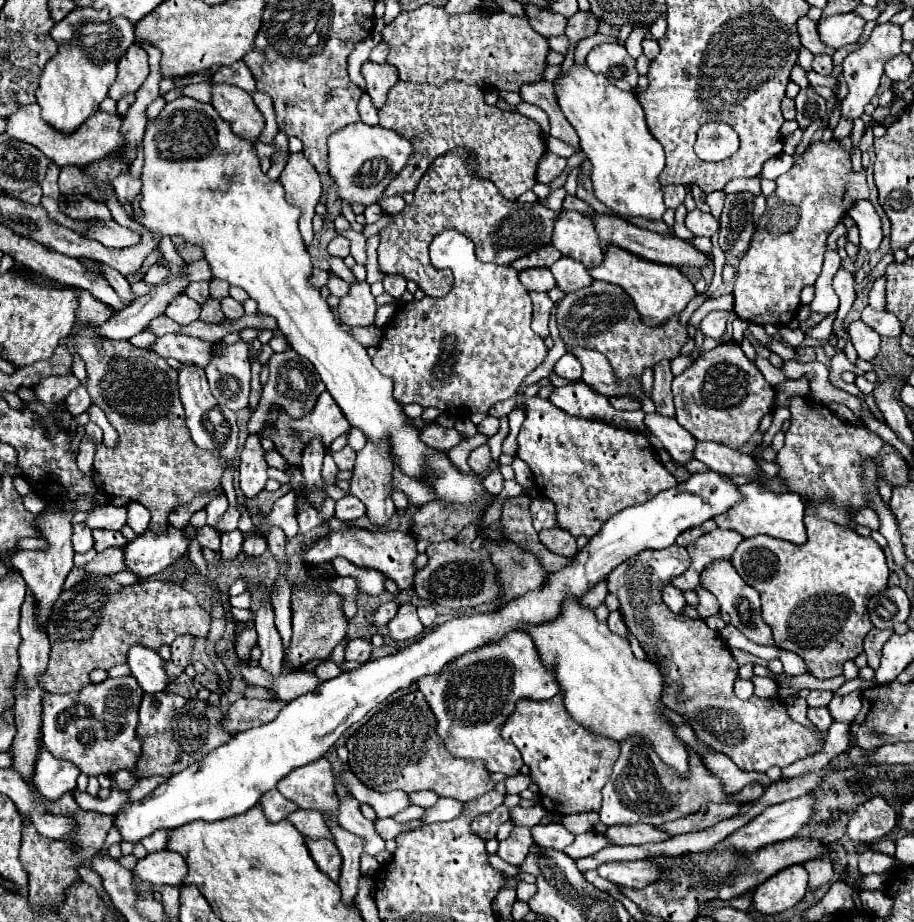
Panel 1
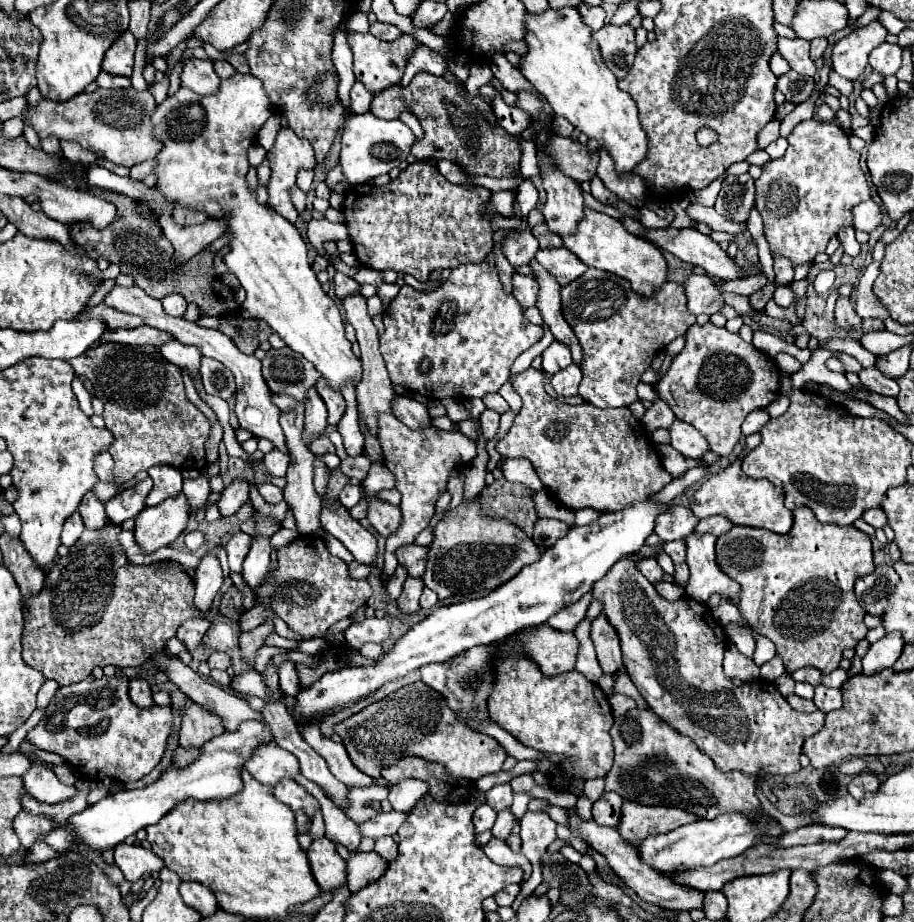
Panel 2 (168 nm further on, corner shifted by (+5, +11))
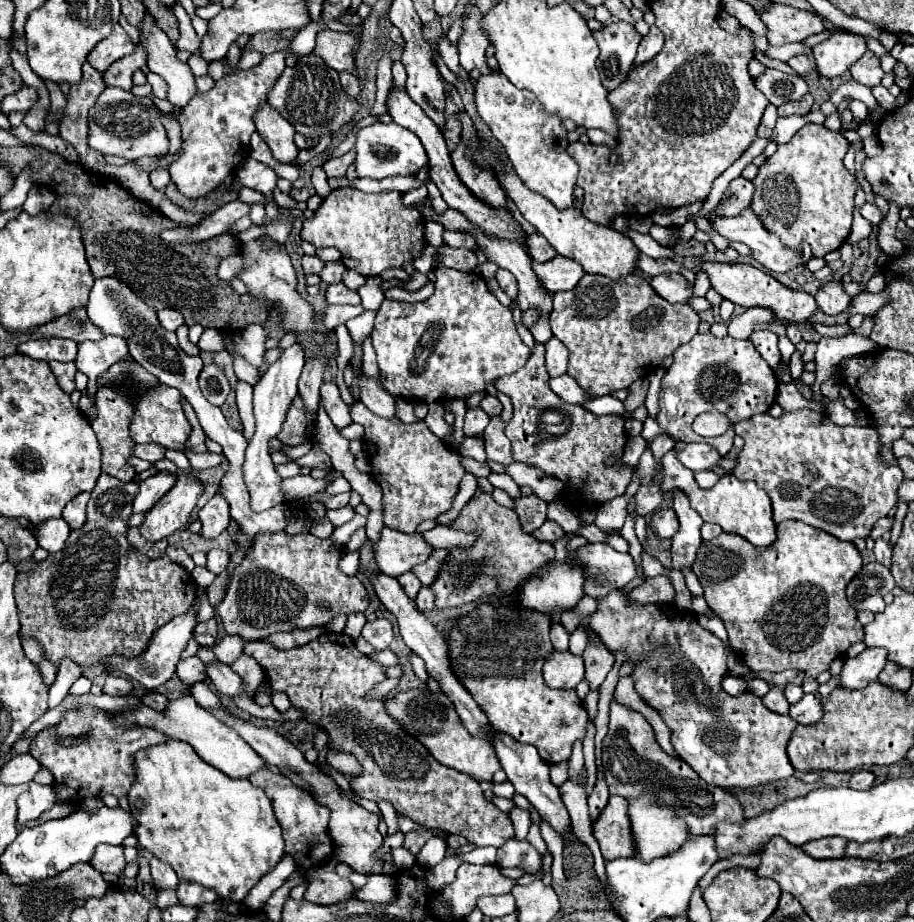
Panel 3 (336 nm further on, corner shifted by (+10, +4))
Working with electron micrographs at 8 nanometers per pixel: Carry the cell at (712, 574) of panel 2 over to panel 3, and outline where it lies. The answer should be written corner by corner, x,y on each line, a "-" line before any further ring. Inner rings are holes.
673,490
673,510
679,518
679,530
673,536
673,568
681,570
683,566
691,568
695,560
695,552
701,544
701,524
703,520
689,506
689,498
683,490

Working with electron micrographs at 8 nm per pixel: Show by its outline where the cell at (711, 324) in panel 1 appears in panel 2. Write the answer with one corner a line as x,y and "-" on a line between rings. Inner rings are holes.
692,275
684,283
684,289
688,297
688,311
694,315
714,315
726,305
722,293
708,275

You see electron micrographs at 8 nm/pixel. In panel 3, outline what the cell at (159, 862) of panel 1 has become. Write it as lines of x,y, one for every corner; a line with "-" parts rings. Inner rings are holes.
99,844
93,852
93,858
89,860
89,864
105,874
105,872
111,872
111,874
121,874
121,870
125,868
125,858
123,858
123,846
109,846
109,844

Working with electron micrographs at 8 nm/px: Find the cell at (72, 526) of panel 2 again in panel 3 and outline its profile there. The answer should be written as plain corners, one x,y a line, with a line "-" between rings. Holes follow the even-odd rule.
49,518
43,524
37,524
33,528
33,536
37,540
37,544
47,550
49,554
59,552
69,536
71,528
65,524
63,518

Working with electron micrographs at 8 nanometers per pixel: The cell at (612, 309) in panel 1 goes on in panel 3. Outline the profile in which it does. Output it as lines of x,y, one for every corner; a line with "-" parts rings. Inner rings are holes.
587,274
575,290
553,294
553,312
551,312
551,330
569,350
567,374
579,380
579,384
591,392
593,398
613,394
615,390
629,388
635,380
649,374
649,370
659,366
667,356
671,356
681,344
689,342
697,334
699,316
687,304
669,304
639,274
629,274
619,280
605,276

